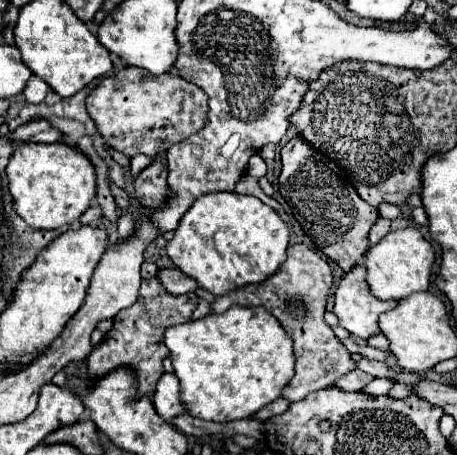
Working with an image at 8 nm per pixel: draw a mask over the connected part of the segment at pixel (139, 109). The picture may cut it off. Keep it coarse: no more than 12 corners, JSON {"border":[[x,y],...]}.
{"border":[[125,67],[87,111],[109,147],[159,155],[205,127],[181,75]]}

